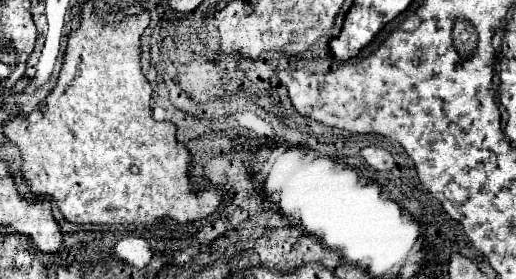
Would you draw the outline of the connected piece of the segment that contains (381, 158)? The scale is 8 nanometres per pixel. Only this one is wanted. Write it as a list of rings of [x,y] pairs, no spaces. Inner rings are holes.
[[[378,146],[362,148],[362,156],[364,156],[366,164],[372,166],[374,170],[390,170],[390,168],[394,168],[394,158],[390,156],[390,152],[382,150]]]

